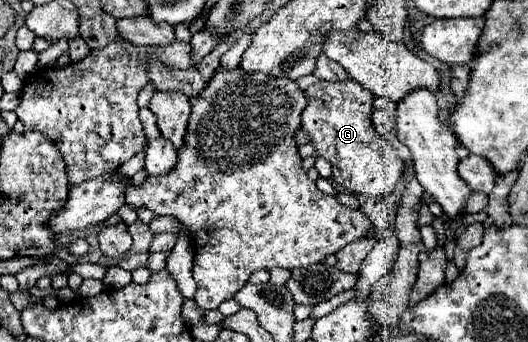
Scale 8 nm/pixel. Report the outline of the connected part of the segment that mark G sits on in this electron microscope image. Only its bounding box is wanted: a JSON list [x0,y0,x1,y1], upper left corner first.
[301,80,403,196]

